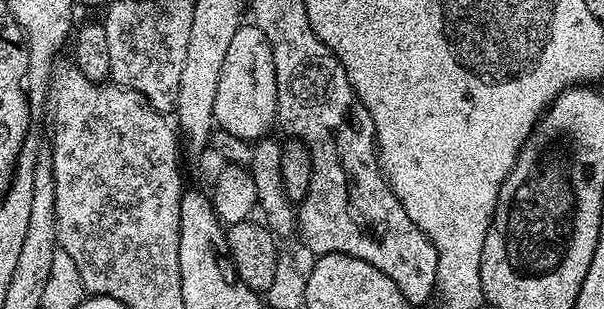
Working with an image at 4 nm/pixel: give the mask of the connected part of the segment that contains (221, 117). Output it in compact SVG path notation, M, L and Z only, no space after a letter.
M243 24L239 26L236 36L232 36L232 44L228 44L228 56L224 56L224 68L220 68L220 88L216 88L216 108L214 121L221 129L232 136L247 140L257 140L267 133L271 125L275 125L278 117L278 93L276 92L276 68L272 60L270 42L259 26Z

